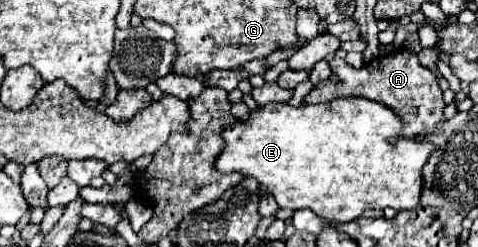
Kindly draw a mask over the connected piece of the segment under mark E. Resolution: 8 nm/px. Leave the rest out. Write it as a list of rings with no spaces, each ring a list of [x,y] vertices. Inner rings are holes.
[[[336,98],[332,104],[318,106],[290,106],[266,104],[250,112],[250,122],[238,122],[222,132],[226,148],[216,160],[216,168],[224,174],[240,172],[260,182],[260,192],[270,192],[280,208],[300,210],[310,208],[324,220],[350,222],[356,220],[364,208],[394,208],[396,212],[414,210],[422,194],[422,166],[434,152],[434,144],[418,140],[418,136],[402,136],[404,120],[386,104],[366,98]],[[396,138],[392,144],[390,140]]]

